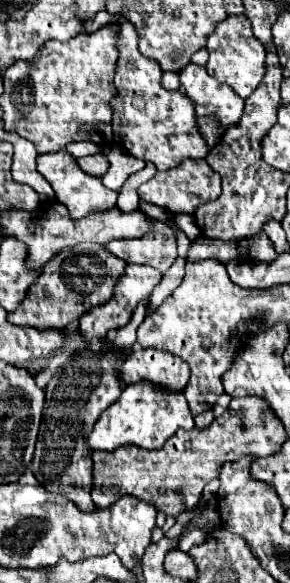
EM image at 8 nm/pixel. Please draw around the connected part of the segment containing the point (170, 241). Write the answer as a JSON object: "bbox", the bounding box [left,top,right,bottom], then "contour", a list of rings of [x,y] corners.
{"bbox":[106,218,176,273],"contour":[[[149,218],[153,228],[140,239],[118,239],[106,247],[126,263],[152,265],[160,273],[166,273],[172,261],[176,261],[176,239],[166,223]]]}

